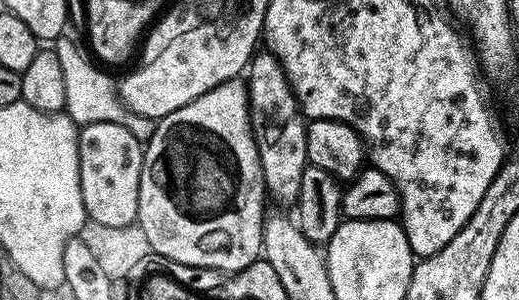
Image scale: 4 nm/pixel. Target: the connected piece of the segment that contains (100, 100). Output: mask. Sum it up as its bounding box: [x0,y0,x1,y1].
[55,37,154,141]

